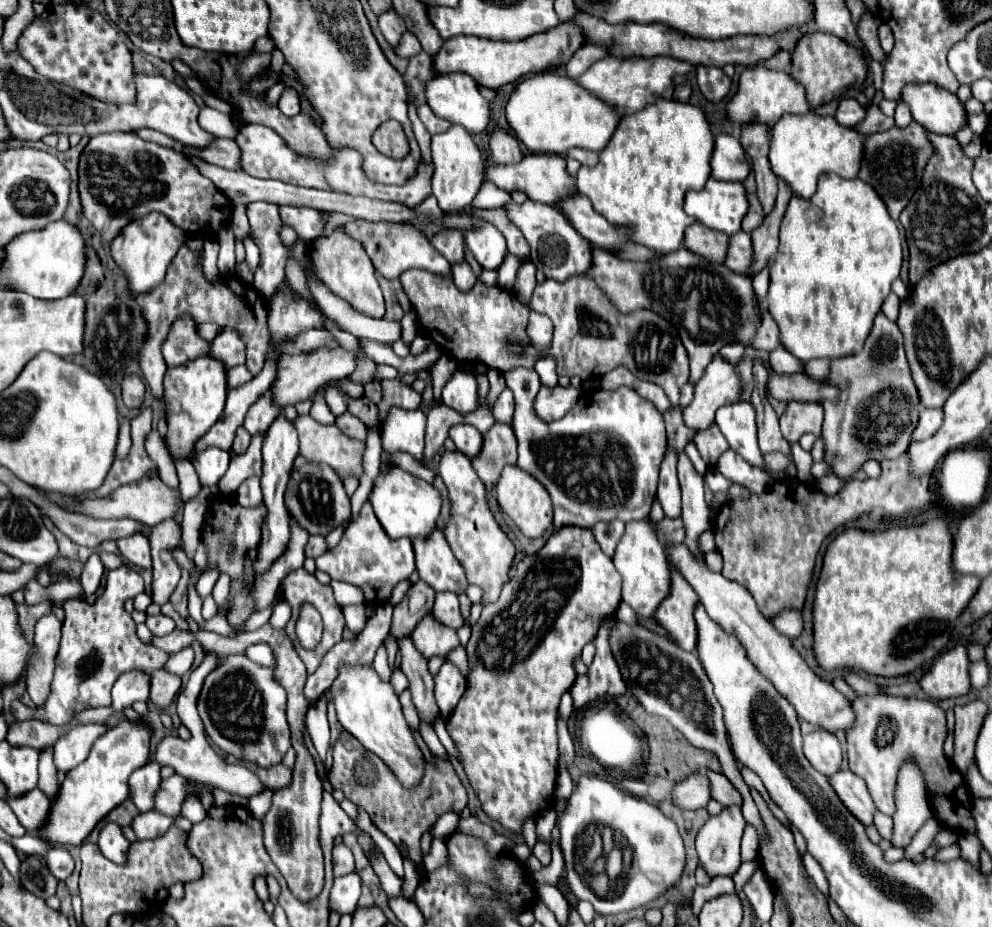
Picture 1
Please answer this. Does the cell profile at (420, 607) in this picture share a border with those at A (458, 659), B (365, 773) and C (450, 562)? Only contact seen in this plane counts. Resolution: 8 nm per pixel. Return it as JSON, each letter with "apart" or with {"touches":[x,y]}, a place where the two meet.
{"A":"apart","B":"apart","C":{"touches":[429,585]}}

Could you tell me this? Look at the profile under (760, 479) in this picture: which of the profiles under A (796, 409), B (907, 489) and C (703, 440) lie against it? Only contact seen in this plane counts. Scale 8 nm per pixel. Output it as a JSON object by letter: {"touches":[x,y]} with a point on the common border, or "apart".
{"A":"apart","B":{"touches":[765,490]},"C":{"touches":[720,455]}}

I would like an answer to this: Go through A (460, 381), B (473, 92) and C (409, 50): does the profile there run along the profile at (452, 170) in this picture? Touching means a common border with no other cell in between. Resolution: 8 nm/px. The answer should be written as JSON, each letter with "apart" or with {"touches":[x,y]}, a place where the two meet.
{"A":"apart","B":{"touches":[463,127]},"C":"apart"}

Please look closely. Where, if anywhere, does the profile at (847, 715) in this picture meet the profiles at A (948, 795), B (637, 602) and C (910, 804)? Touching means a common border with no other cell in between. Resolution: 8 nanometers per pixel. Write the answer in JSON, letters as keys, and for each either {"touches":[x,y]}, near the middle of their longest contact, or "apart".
{"A":{"touches":[855,716]},"B":{"touches":[666,557]},"C":"apart"}

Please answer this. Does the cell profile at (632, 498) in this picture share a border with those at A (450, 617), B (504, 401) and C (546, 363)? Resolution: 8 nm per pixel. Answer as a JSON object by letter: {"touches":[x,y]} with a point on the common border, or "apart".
{"A":"apart","B":{"touches":[514,403]},"C":{"touches":[538,376]}}

